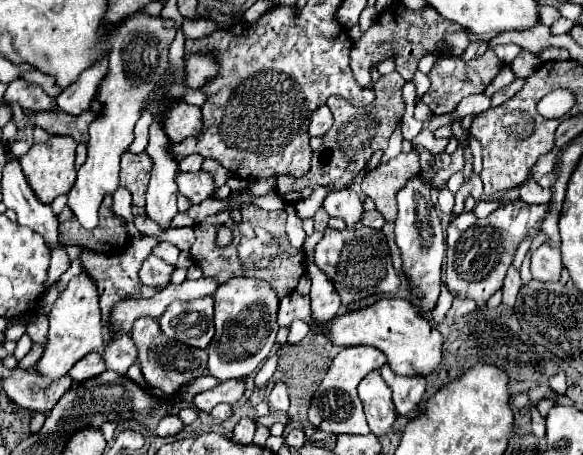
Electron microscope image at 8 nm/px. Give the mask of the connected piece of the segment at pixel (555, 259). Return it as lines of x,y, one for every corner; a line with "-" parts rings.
539,246
533,252
531,258
531,272
535,280
543,280
543,282
557,282
559,274
561,274
563,262
561,262
561,254
559,248
553,246

